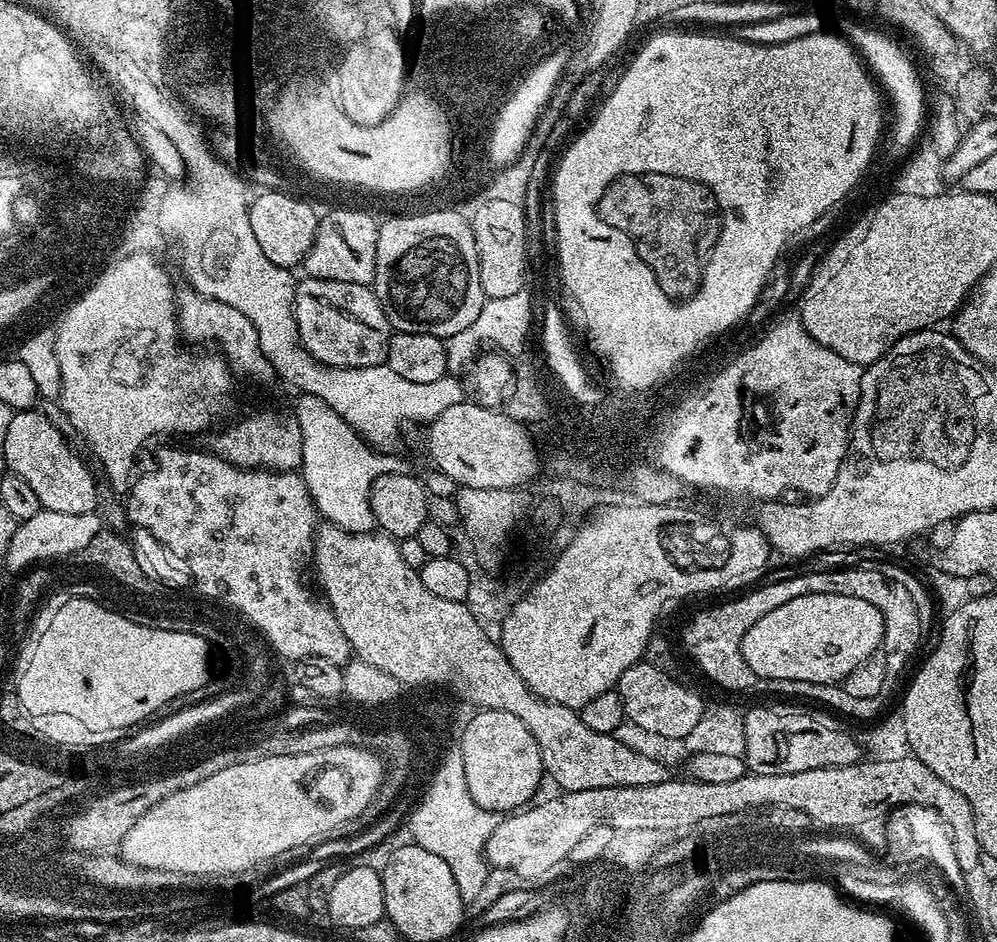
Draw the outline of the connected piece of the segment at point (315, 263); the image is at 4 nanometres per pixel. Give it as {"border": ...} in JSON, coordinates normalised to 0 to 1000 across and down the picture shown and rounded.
{"border":[[[337,221],[320,230],[315,257],[305,271],[304,288],[309,293],[339,299],[372,303],[377,296],[377,243],[379,234],[357,221]]]}

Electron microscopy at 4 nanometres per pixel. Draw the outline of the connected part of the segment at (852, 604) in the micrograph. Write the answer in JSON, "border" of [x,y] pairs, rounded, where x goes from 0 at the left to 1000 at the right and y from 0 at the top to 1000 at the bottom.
{"border":[[[808,631],[804,635],[792,635],[792,639],[780,643],[780,648],[772,648],[772,652],[760,656],[760,660],[756,660],[756,665],[752,665],[752,669],[748,669],[742,689],[744,690],[744,699],[748,699],[748,707],[752,707],[752,711],[756,711],[756,715],[761,721],[796,721],[800,724],[842,727],[859,707],[869,703],[878,691],[883,690],[886,682],[887,661],[885,660],[885,652],[881,652],[880,645],[873,643],[873,639],[865,639],[865,635],[857,635],[849,631]]]}

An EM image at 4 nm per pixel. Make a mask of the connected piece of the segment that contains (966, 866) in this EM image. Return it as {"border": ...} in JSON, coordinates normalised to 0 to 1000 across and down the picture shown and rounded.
{"border":[[[914,800],[901,808],[875,805],[871,809],[804,817],[800,822],[750,820],[744,826],[736,826],[736,830],[718,830],[716,849],[704,854],[698,862],[698,877],[723,868],[734,868],[739,865],[737,862],[764,858],[770,854],[775,859],[803,861],[815,876],[818,874],[826,879],[840,879],[840,884],[850,885],[868,898],[883,902],[887,900],[889,873],[896,858],[906,854],[920,854],[936,858],[945,873],[949,873],[957,894],[957,911],[961,911],[961,919],[965,925],[970,927],[981,921],[984,903],[981,881],[977,881],[977,860],[973,860],[973,851],[969,851],[964,841],[957,839],[957,834],[950,830],[945,830],[945,826],[941,826],[933,813],[925,813],[925,809],[921,809],[921,805]]]}

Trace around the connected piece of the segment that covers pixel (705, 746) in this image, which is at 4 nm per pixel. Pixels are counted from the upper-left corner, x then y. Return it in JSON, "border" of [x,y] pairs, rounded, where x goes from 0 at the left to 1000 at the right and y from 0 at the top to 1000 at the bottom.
{"border":[[[722,747],[719,752],[711,751],[704,758],[704,762],[700,766],[700,771],[696,771],[696,775],[692,775],[692,779],[688,779],[685,786],[668,783],[656,779],[656,775],[647,775],[644,771],[640,771],[640,766],[627,762],[620,771],[620,775],[616,778],[618,786],[626,792],[636,796],[637,799],[654,805],[666,811],[673,811],[684,793],[687,799],[694,801],[696,799],[710,800],[736,800],[742,803],[747,792],[746,783],[746,756],[743,753],[733,752],[730,747]]]}

